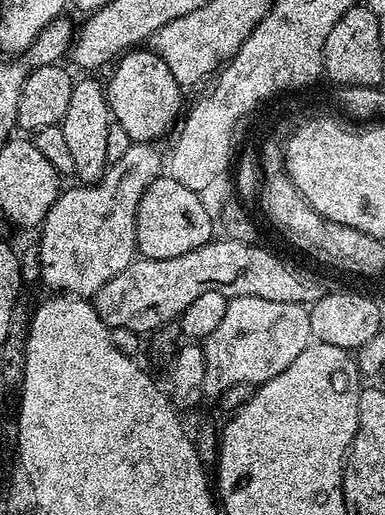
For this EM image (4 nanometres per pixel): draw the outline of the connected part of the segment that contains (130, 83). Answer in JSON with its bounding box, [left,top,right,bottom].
[106,46,181,142]

